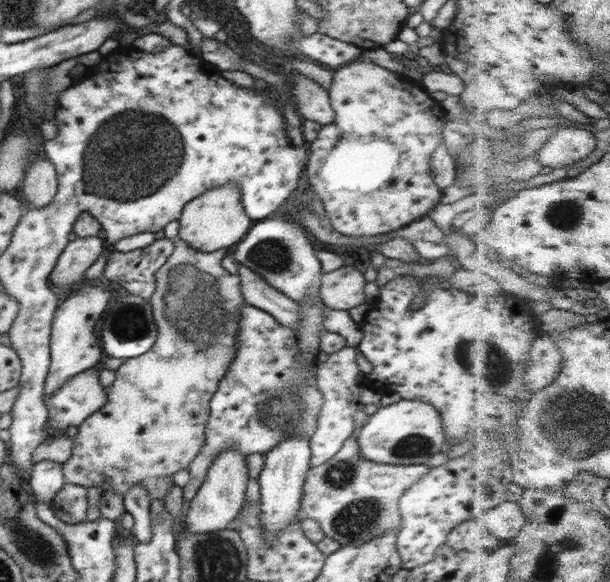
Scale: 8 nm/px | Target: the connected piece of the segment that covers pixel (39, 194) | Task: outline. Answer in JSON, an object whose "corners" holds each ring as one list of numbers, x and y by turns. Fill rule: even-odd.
{"corners":[[43,151,31,159,22,183,22,193,35,208,46,207,54,202,57,195,57,174,54,165]]}

